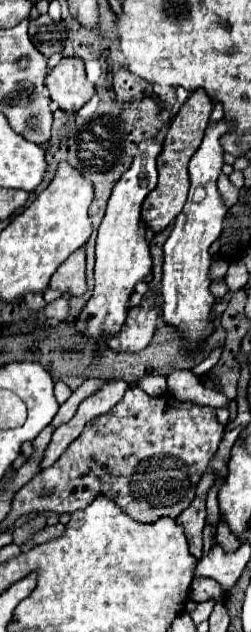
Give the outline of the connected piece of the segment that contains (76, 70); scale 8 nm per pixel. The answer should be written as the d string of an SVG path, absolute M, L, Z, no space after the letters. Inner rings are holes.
M79 57L61 59L47 75L51 99L63 111L79 111L93 95L95 87L85 77L85 67Z

